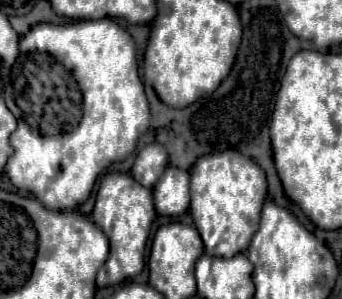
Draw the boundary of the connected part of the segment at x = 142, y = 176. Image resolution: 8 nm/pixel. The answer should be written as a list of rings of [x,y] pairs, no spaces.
[[[147,144],[147,146],[137,154],[135,164],[133,164],[133,168],[131,168],[131,176],[133,176],[139,184],[151,188],[151,186],[159,180],[159,176],[161,176],[163,170],[167,168],[167,164],[169,164],[169,160],[167,160],[167,150],[165,150],[165,146],[161,146],[161,144]]]

